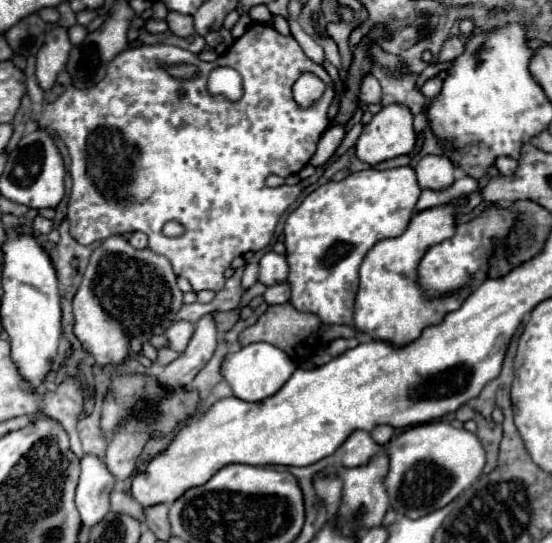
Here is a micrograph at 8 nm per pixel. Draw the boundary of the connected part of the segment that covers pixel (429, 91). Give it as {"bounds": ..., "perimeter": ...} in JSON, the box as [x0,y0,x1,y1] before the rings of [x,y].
{"bounds":[421,76,441,100],"perimeter":[[[435,76],[435,78],[429,78],[423,86],[421,86],[421,92],[423,92],[423,96],[425,98],[429,98],[429,100],[433,100],[437,94],[441,94],[441,78],[439,76]]]}

